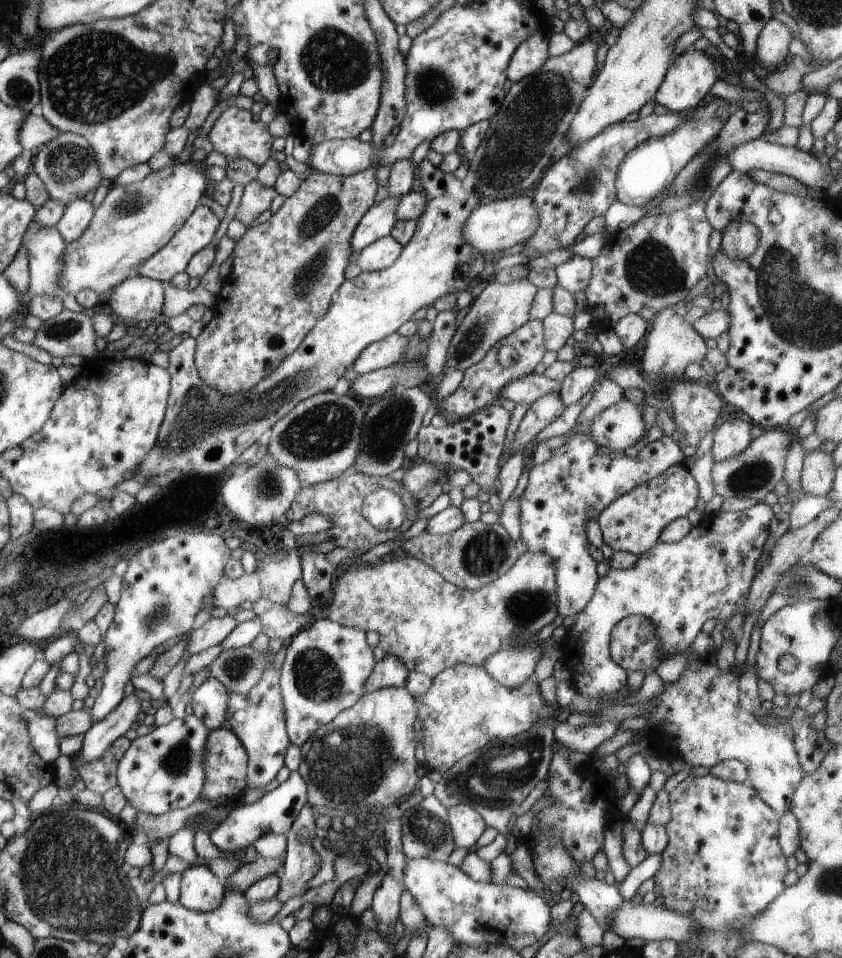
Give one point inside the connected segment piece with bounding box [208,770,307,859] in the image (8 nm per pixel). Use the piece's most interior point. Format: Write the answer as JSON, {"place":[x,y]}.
{"place":[274,811]}

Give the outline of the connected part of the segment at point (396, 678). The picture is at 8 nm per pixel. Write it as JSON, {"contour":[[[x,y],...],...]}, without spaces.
{"contour":[[[386,654],[373,666],[371,673],[365,680],[365,684],[361,686],[361,694],[389,686],[393,686],[393,688],[404,687],[407,676],[408,671],[405,668],[405,664],[395,656]]]}

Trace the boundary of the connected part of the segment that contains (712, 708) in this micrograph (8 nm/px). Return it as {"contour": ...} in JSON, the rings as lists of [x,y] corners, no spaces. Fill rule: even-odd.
{"contour":[[[689,658],[687,668],[673,684],[664,684],[663,692],[649,702],[643,717],[662,729],[663,750],[677,750],[679,756],[691,766],[705,766],[712,768],[715,764],[728,759],[738,759],[747,766],[747,779],[744,784],[753,788],[759,798],[763,800],[775,813],[783,814],[790,810],[791,796],[798,783],[804,778],[795,748],[793,746],[793,732],[786,721],[781,724],[761,724],[751,713],[741,710],[738,706],[738,678],[732,673],[721,672],[715,661],[708,663],[707,658]]]}

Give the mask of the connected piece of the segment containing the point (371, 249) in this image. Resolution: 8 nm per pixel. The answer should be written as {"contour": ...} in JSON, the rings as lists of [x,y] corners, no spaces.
{"contour":[[[388,234],[371,242],[359,252],[355,264],[361,272],[379,271],[390,266],[401,253],[402,246]]]}

